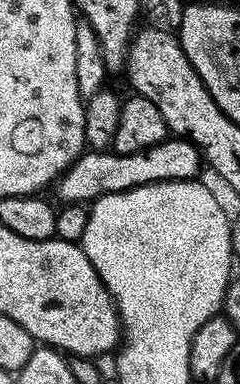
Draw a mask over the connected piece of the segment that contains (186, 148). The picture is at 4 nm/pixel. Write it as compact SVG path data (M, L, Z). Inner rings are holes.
M167 137L162 143L152 145L148 149L140 149L136 153L116 153L109 151L87 150L77 159L77 161L68 168L62 176L58 178L56 190L58 195L66 205L90 205L95 199L111 195L112 193L124 193L137 187L143 187L149 183L168 183L171 181L194 181L199 178L198 170L203 170L204 160L202 153L195 143L188 139L177 137Z

